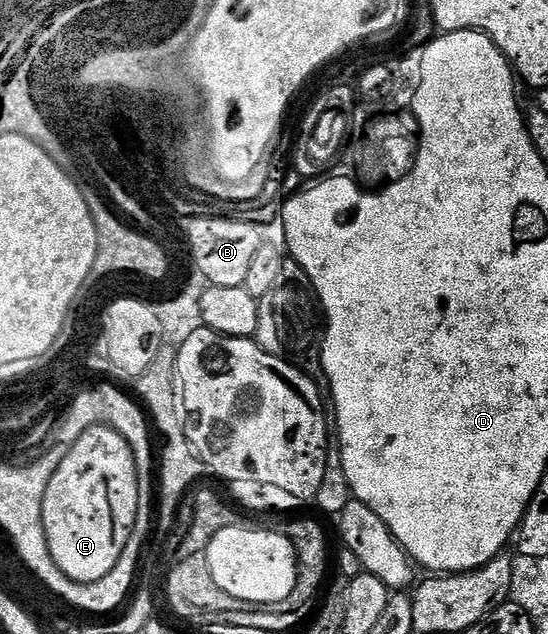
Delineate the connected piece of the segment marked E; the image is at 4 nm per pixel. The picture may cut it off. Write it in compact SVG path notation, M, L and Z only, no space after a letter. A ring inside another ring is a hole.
M100 424L87 429L79 438L79 442L66 447L63 462L59 462L59 470L55 470L55 474L51 474L51 482L47 482L47 490L43 494L43 530L47 534L47 546L51 550L51 558L55 562L55 566L59 566L59 570L63 570L63 574L76 584L90 584L99 582L99 578L107 578L107 574L111 574L111 570L115 570L115 562L119 562L119 554L123 554L133 533L133 527L137 523L139 523L139 482L137 481L137 467L132 446L113 428Z

